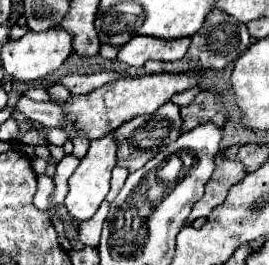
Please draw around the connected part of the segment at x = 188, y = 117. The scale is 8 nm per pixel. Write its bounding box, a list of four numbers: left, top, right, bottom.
[180,92,226,132]

